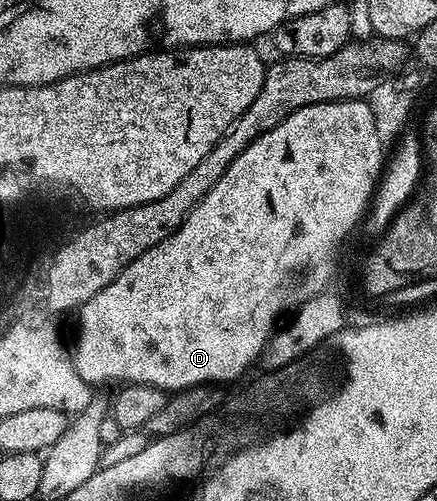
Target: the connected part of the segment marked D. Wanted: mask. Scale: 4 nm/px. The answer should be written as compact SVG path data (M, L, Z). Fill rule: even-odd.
M365 99L333 100L327 104L313 104L296 110L284 122L280 122L272 130L260 134L241 152L238 157L224 170L224 174L212 190L184 218L184 222L164 242L152 246L152 250L144 250L140 258L136 258L115 280L108 282L100 294L96 294L86 304L77 309L78 337L72 344L72 359L76 374L86 384L143 384L158 388L161 392L173 394L201 384L211 386L227 386L233 380L238 380L253 364L262 359L262 351L274 337L280 321L287 314L297 312L304 302L322 295L331 287L330 279L334 276L334 267L338 264L338 251L342 243L350 236L350 231L363 223L363 219L371 205L374 190L383 172L384 143L376 132L374 109Z

